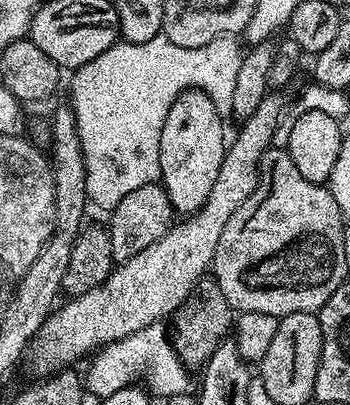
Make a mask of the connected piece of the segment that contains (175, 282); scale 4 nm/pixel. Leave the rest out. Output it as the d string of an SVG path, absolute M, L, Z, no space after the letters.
M268 93L264 101L256 105L254 112L241 120L242 128L232 135L224 161L220 161L212 193L208 193L208 201L204 201L204 205L198 211L178 221L182 223L175 222L170 230L164 233L164 237L160 237L160 241L148 245L148 249L140 249L136 257L121 260L103 283L87 291L77 292L66 304L63 302L61 306L51 311L28 346L28 359L30 357L32 370L42 371L38 373L50 373L55 369L69 368L77 359L85 360L91 353L97 352L109 343L120 341L153 323L169 320L185 304L182 302L193 293L194 286L202 279L202 274L205 271L207 274L211 270L216 245L220 245L220 233L224 233L224 225L228 225L232 213L236 213L236 209L244 205L244 201L258 184L258 162L262 160L266 151L271 150L278 124L284 119L282 99L278 95L281 94Z

